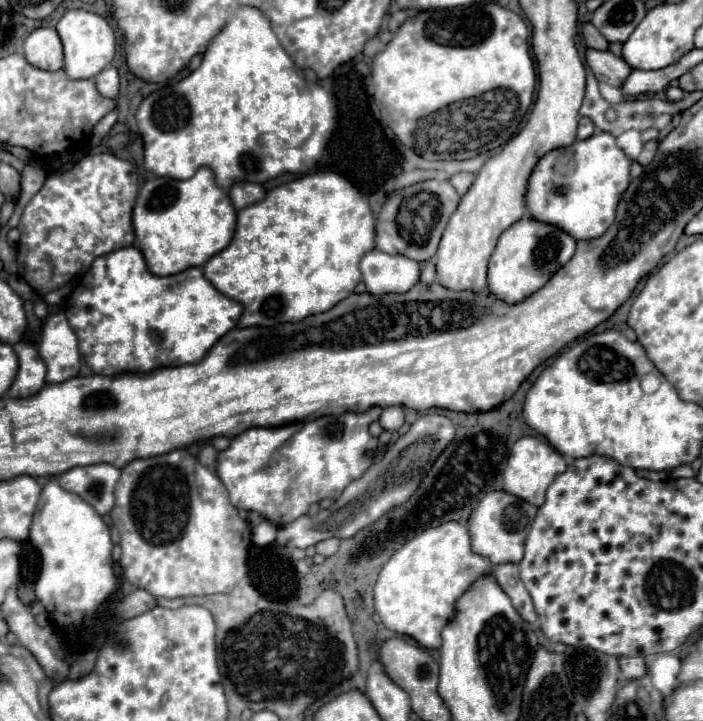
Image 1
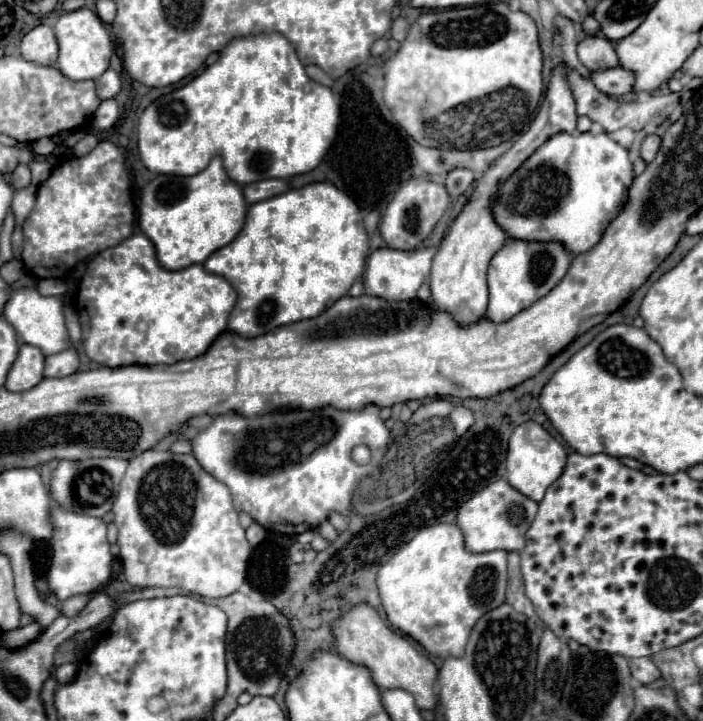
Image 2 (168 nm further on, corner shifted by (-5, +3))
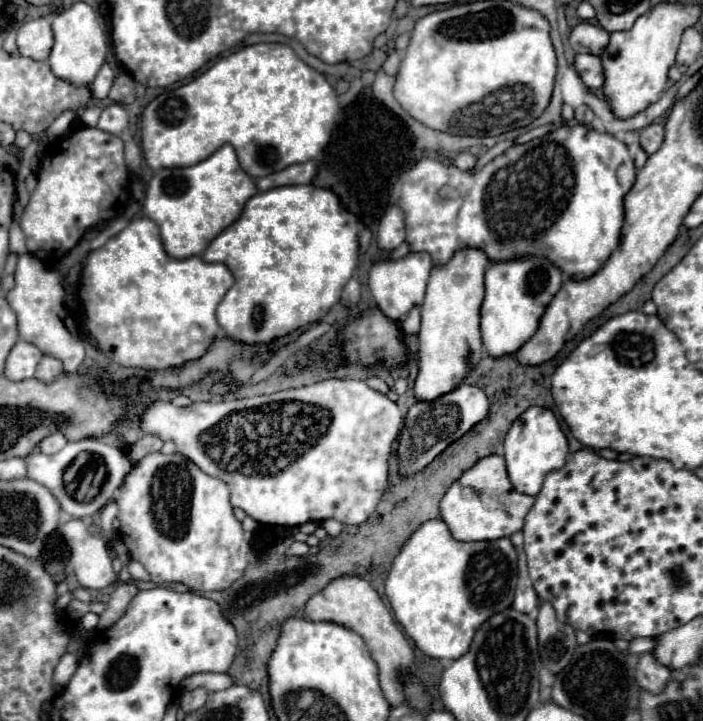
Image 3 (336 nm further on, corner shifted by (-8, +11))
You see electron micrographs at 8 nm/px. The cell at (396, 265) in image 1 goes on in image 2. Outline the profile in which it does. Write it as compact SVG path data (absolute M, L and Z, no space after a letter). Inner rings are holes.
M421 247L415 251L397 251L397 249L377 249L367 259L365 269L365 293L383 297L387 301L411 301L415 299L417 289L425 283L431 269L431 259L437 253L437 247Z

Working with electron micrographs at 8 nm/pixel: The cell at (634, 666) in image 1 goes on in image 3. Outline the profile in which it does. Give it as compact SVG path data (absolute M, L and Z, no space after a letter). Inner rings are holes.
M644 653L636 661L636 681L642 689L650 693L658 693L662 685L670 679L670 669L662 665L652 653Z

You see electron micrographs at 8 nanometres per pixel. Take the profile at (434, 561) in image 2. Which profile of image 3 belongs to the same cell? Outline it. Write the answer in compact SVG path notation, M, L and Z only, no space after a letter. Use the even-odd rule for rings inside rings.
M430 519L422 523L410 539L402 545L400 553L392 561L392 569L386 577L386 597L392 605L396 621L404 627L406 635L416 647L434 659L458 659L470 647L476 629L494 613L512 605L516 589L516 549L510 539L496 539L492 547L482 541L456 541L442 519Z

